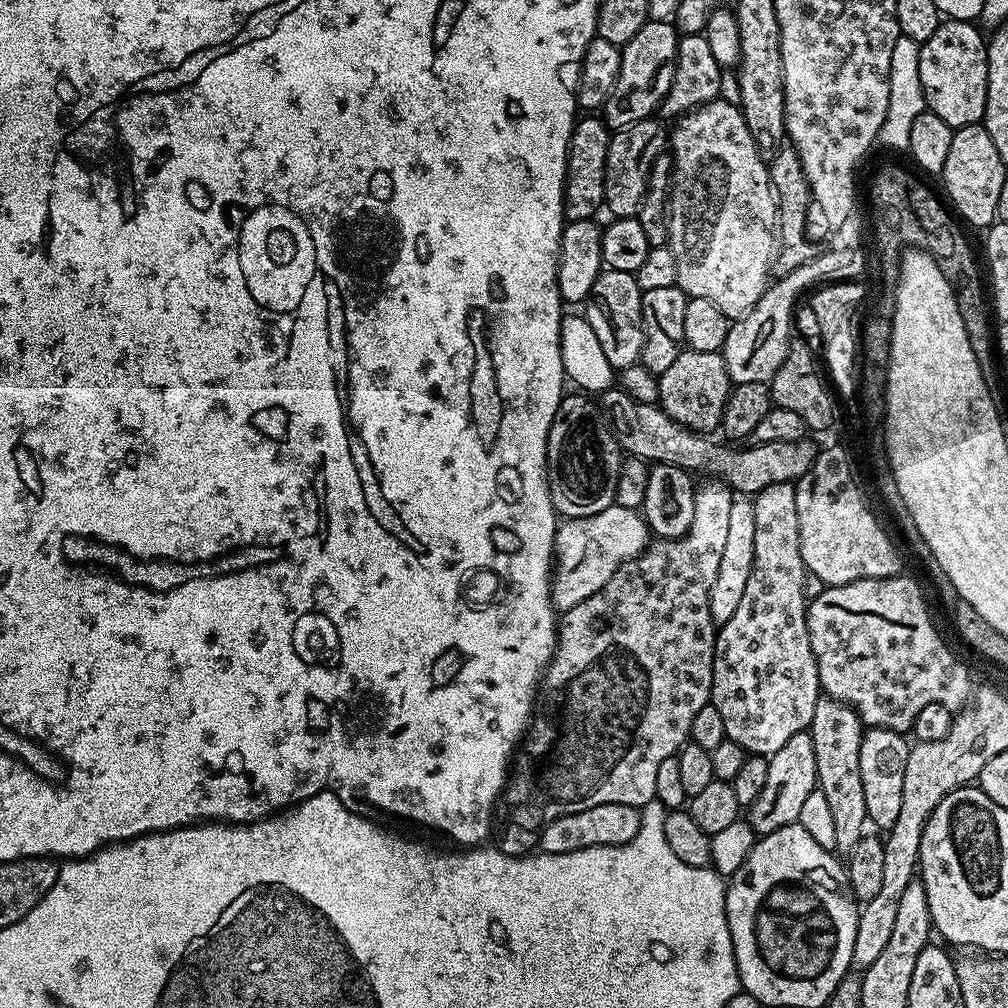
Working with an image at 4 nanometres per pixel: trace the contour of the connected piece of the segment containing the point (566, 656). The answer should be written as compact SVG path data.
M708 478L703 481L704 485L696 488L696 497L694 498L694 520L690 522L690 530L686 530L686 534L677 540L661 540L653 539L648 547L633 560L627 560L619 570L610 578L610 582L606 582L606 586L602 586L602 590L598 590L594 594L590 594L590 598L586 598L582 602L578 602L578 606L574 606L569 612L563 613L559 617L558 627L556 629L556 650L554 659L549 663L546 671L542 676L542 687L538 692L538 700L544 705L541 706L541 716L531 721L532 737L524 744L524 764L513 763L510 768L510 775L506 780L506 800L512 805L508 808L508 820L520 832L528 832L539 829L541 826L549 824L554 818L558 818L562 814L574 814L578 810L590 810L590 806L606 806L607 804L621 804L622 806L634 806L641 809L645 804L656 799L656 781L658 779L658 762L666 762L666 758L677 755L685 744L689 743L692 734L692 723L694 722L694 714L698 714L698 710L702 710L702 706L706 706L712 699L712 663L714 662L714 654L716 653L716 633L718 625L710 618L710 586L714 586L714 578L718 578L718 566L722 562L722 550L726 546L726 533L728 533L730 506L734 499L734 493L731 488L722 480Z

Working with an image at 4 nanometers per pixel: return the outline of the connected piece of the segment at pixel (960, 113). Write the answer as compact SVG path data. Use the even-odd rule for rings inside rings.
M945 19L920 46L918 78L922 78L927 111L938 114L953 130L981 123L988 89L988 45L986 36L966 20Z

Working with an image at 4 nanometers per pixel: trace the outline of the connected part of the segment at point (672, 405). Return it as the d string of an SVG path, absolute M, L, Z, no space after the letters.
M693 348L681 350L678 358L674 358L673 364L666 371L659 373L658 379L659 407L663 408L664 413L670 418L674 418L674 422L701 434L712 434L712 431L720 428L728 394L734 387L720 352Z

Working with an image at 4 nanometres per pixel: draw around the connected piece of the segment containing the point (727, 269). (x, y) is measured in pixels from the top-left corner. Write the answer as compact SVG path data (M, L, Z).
M721 98L714 99L708 104L703 104L701 108L694 112L688 113L686 116L679 117L675 121L676 129L670 132L670 199L668 201L668 242L666 247L674 254L674 266L676 267L676 287L689 296L689 298L706 298L706 302L714 302L714 306L718 306L718 310L722 310L722 314L726 314L729 321L735 322L741 320L742 317L748 315L753 308L756 307L758 298L762 298L764 291L768 289L770 283L770 269L772 267L772 257L774 255L774 233L776 230L776 198L772 194L772 184L768 181L768 164L760 157L758 150L754 146L754 138L750 138L750 130L744 121L744 115L740 113L739 107L735 103L726 101Z

